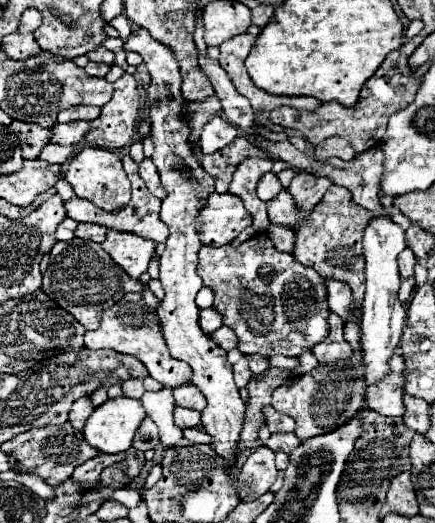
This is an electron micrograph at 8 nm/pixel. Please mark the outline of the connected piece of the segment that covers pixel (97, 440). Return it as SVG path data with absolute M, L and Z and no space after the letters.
M113 397L95 407L83 427L87 443L103 453L123 453L147 417L145 407L133 397Z

